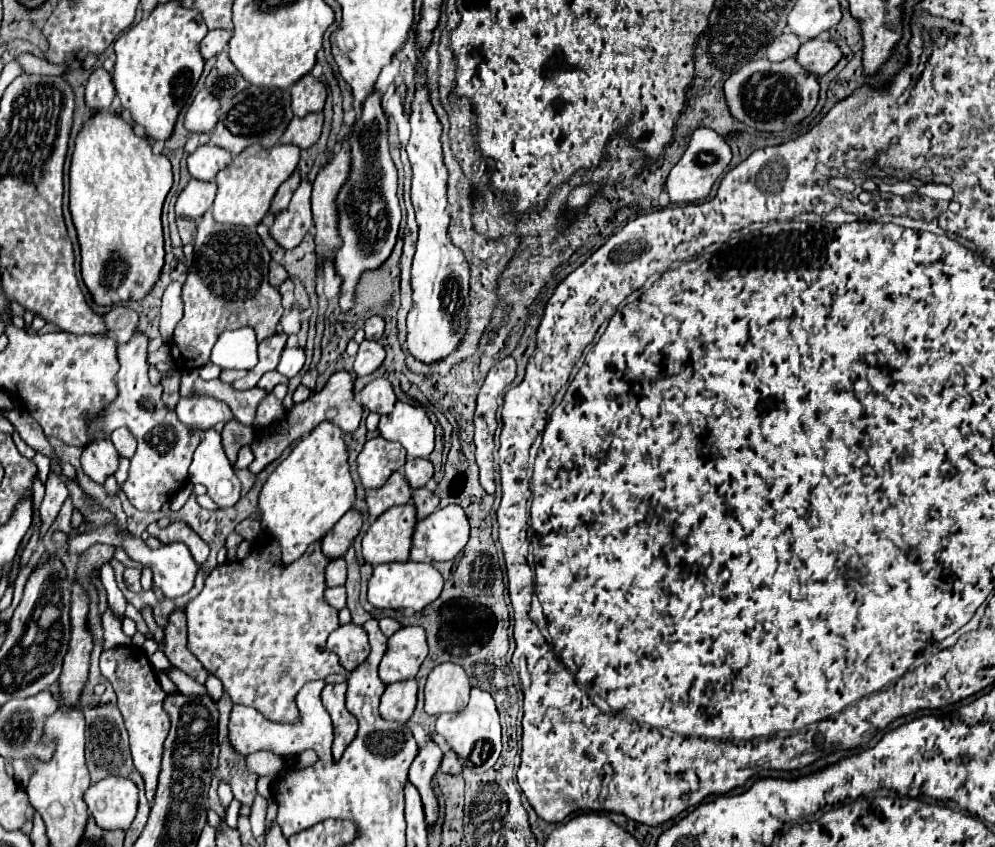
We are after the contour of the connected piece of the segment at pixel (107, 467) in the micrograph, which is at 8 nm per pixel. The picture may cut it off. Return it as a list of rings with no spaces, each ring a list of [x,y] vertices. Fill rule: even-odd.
[[[108,438],[92,440],[82,452],[82,468],[92,480],[102,484],[106,476],[114,474],[118,468],[118,452],[114,444]]]

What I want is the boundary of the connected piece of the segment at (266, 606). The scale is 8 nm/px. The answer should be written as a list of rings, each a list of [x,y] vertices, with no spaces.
[[[268,534],[262,536],[262,544],[254,544],[254,550],[252,554],[246,558],[246,560],[236,560],[236,562],[228,562],[216,570],[212,570],[212,574],[206,578],[206,584],[204,584],[204,590],[186,606],[186,616],[188,616],[188,648],[190,652],[202,662],[202,666],[216,674],[222,684],[224,684],[224,692],[228,692],[228,696],[232,698],[234,704],[244,704],[244,706],[252,706],[256,708],[262,716],[266,716],[268,720],[274,720],[274,722],[288,722],[288,724],[294,724],[294,722],[300,722],[300,710],[296,706],[296,694],[300,692],[300,688],[306,684],[306,682],[312,682],[312,680],[324,680],[326,676],[330,674],[344,674],[348,676],[348,670],[340,666],[338,658],[334,652],[330,652],[326,648],[326,638],[332,630],[336,630],[340,624],[338,624],[338,610],[332,608],[330,604],[324,602],[324,568],[330,560],[322,554],[320,550],[320,542],[314,542],[304,554],[300,560],[296,560],[294,564],[290,566],[282,566],[280,562],[280,548],[276,546],[276,540]]]

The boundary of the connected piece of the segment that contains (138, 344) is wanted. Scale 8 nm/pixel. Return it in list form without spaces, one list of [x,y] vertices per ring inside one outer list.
[[[134,332],[126,344],[118,346],[118,396],[102,410],[98,418],[88,426],[88,435],[102,439],[115,429],[125,426],[132,432],[138,442],[136,454],[130,458],[128,478],[122,484],[124,494],[130,504],[144,512],[156,512],[162,508],[166,500],[172,498],[176,490],[180,490],[188,480],[188,466],[192,462],[192,454],[202,440],[200,430],[188,428],[178,422],[176,414],[168,410],[160,402],[160,388],[152,386],[148,380],[148,344],[150,338],[144,332]]]

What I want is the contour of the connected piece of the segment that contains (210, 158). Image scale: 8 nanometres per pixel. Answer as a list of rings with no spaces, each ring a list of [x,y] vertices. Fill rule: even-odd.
[[[198,146],[196,152],[188,156],[188,172],[200,182],[212,182],[214,176],[232,162],[232,156],[218,146]]]

